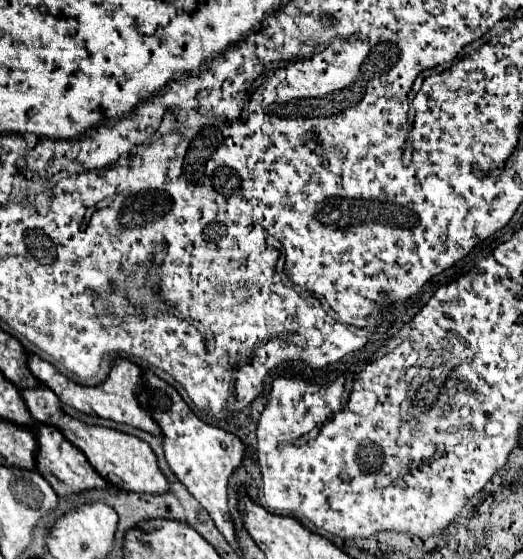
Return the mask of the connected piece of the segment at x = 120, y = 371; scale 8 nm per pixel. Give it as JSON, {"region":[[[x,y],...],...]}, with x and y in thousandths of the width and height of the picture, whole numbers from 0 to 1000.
{"region":[[[57,633],[54,655],[76,683],[84,683],[99,701],[107,701],[107,708],[115,712],[119,723],[138,726],[138,730],[145,730],[161,741],[172,741],[172,744],[191,744],[191,748],[203,748],[203,751],[218,751],[226,758],[249,758],[249,762],[260,762],[275,773],[287,773],[291,780],[306,780],[306,766],[298,762],[298,755],[291,755],[291,744],[283,741],[283,733],[275,733],[275,726],[268,723],[268,712],[264,712],[264,705],[275,698],[275,680],[272,680],[272,658],[268,655],[260,655],[245,644],[222,644],[207,680],[191,691],[180,691],[180,694],[153,691],[153,687],[130,680],[96,648],[84,648],[69,633]]]}

